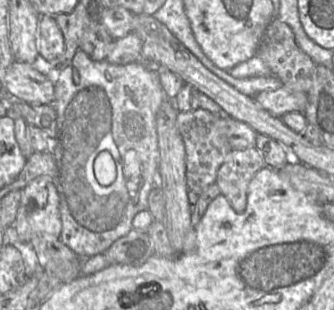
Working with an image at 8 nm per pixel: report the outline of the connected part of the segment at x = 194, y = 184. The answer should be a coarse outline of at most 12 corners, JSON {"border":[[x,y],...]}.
{"border":[[204,109],[179,113],[187,187],[215,184],[231,151],[258,135]]}

